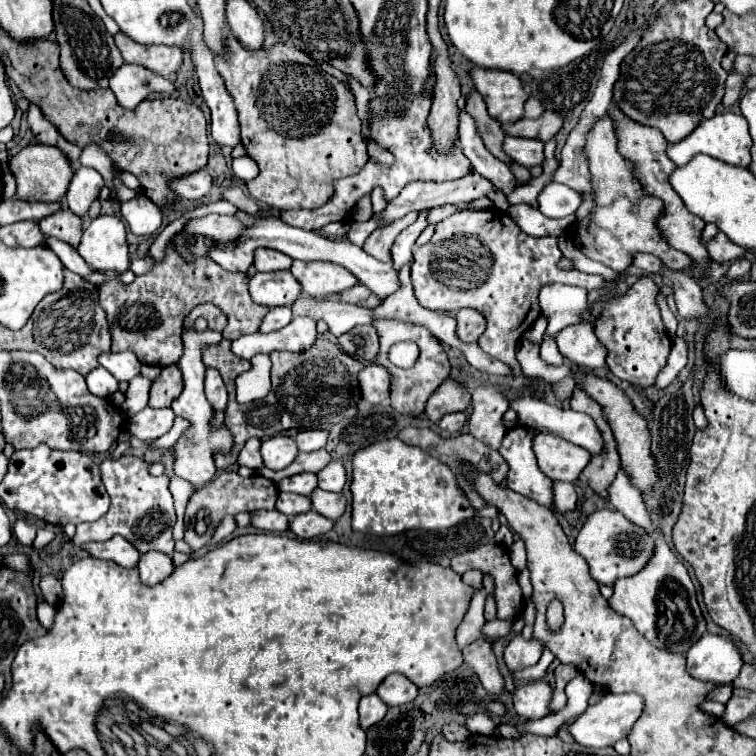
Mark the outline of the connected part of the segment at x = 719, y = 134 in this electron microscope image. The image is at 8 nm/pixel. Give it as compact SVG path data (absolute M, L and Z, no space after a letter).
M722 112L722 114L716 114L714 118L702 122L700 126L696 126L694 132L688 134L688 138L674 142L674 144L668 144L666 154L670 156L670 160L676 166L686 164L698 152L704 152L708 156L714 156L714 158L728 162L728 164L734 164L734 166L748 166L750 164L750 144L752 144L752 140L750 140L748 124L746 124L744 116L734 114L734 112Z

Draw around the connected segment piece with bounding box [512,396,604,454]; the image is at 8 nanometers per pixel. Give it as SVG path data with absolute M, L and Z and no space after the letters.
M530 396L514 398L512 408L518 412L518 420L524 426L560 436L580 448L586 448L590 454L598 454L602 450L604 442L594 420L582 412L562 410Z

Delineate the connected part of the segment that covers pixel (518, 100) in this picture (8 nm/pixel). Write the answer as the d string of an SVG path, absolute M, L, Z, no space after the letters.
M472 68L470 78L474 82L474 88L482 94L486 108L490 116L494 116L494 120L508 124L522 118L528 94L522 90L516 74L504 70Z

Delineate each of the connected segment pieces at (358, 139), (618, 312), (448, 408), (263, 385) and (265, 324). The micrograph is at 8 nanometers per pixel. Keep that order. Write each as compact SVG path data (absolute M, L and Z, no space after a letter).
M228 36L226 44L230 60L216 58L216 68L222 74L230 96L234 98L246 154L260 168L260 174L246 184L250 196L276 210L320 208L332 198L334 180L358 174L368 162L366 138L362 132L362 122L356 114L354 96L342 82L326 74L316 60L296 46L274 44L266 50L248 50L238 44L234 36Z
M640 278L632 288L628 288L626 294L608 298L604 302L604 310L594 322L594 334L608 350L606 364L610 372L616 378L640 388L654 384L656 376L668 360L672 346L672 340L660 316L660 308L656 304L656 294L658 286L654 284L654 280Z
M448 378L434 392L434 396L430 396L426 404L426 416L430 418L430 422L438 424L438 420L442 420L442 416L446 414L464 412L470 406L470 402L472 402L472 394L462 384Z
M258 354L252 360L252 370L235 379L238 404L262 400L270 392L270 356Z
M286 306L274 308L274 310L270 310L270 312L264 316L264 320L262 320L262 324L260 324L260 332L268 334L268 332L274 332L274 330L280 330L280 328L284 328L286 324L290 324L290 320L292 320L290 308L286 308Z

